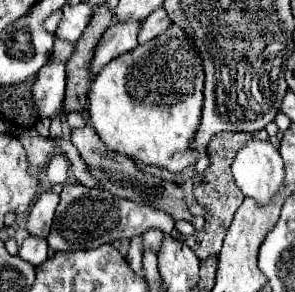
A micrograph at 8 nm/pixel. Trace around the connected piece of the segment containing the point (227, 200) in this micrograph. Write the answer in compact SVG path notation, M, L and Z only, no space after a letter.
M218 132L212 136L212 140L208 142L208 158L210 158L210 164L208 168L204 170L204 176L198 174L198 180L194 184L194 196L198 200L198 204L202 208L206 208L206 216L204 216L204 228L194 232L192 236L186 236L184 242L196 252L196 256L200 260L206 260L210 256L218 256L220 254L220 248L222 248L222 240L226 236L226 230L232 222L232 216L234 212L238 210L238 206L242 204L244 200L244 194L240 192L240 188L236 186L234 178L232 178L232 172L230 172L230 164L238 152L238 148L242 146L242 142L250 140L248 134L244 132Z

